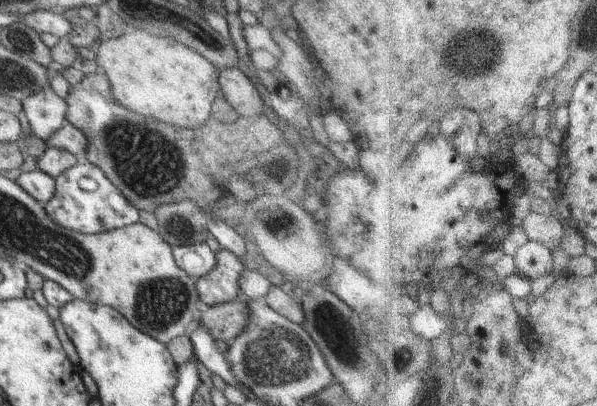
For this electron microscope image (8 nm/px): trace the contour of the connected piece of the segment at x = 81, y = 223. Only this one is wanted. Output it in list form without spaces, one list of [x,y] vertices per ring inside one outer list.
[[[87,161],[74,164],[55,178],[54,198],[43,207],[50,220],[54,220],[62,228],[87,235],[114,229],[116,218],[126,218],[132,213],[132,206],[122,192],[108,180],[102,169]]]

